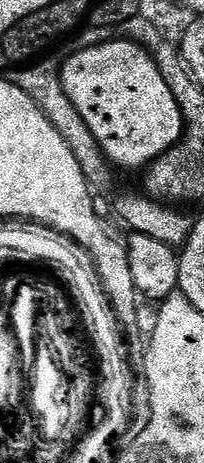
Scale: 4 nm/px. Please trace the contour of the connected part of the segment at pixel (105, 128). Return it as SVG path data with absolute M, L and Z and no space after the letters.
M112 38L106 44L93 44L90 48L81 48L74 56L65 56L61 66L61 81L63 82L63 90L67 94L67 98L71 98L71 102L75 106L75 110L79 110L79 114L83 118L83 122L87 122L87 126L91 130L91 134L97 140L97 145L101 147L102 152L105 154L105 159L109 160L115 156L117 158L127 158L127 156L149 156L157 152L163 155L167 149L172 148L174 144L181 141L182 135L185 130L184 118L181 116L180 107L175 100L175 95L171 92L171 87L167 86L164 81L163 74L159 74L159 67L156 66L152 60L152 55L148 48L138 44L136 41L128 38Z

